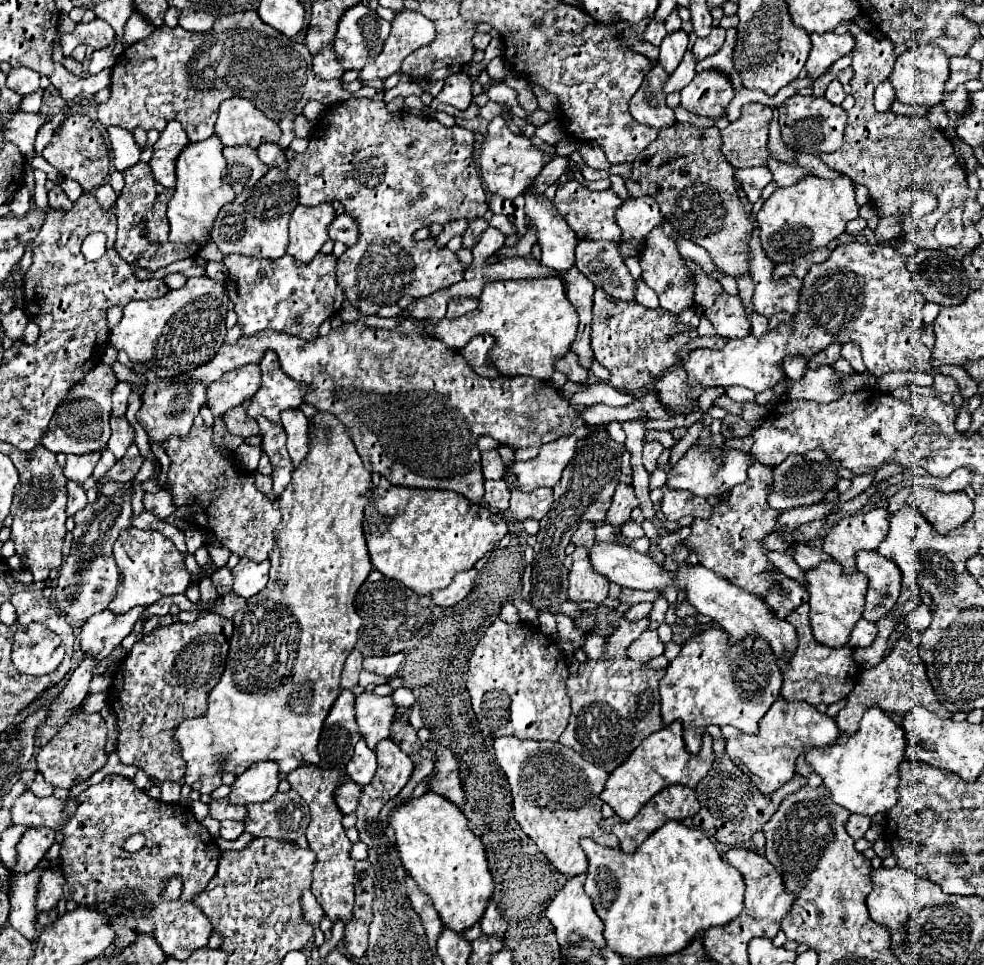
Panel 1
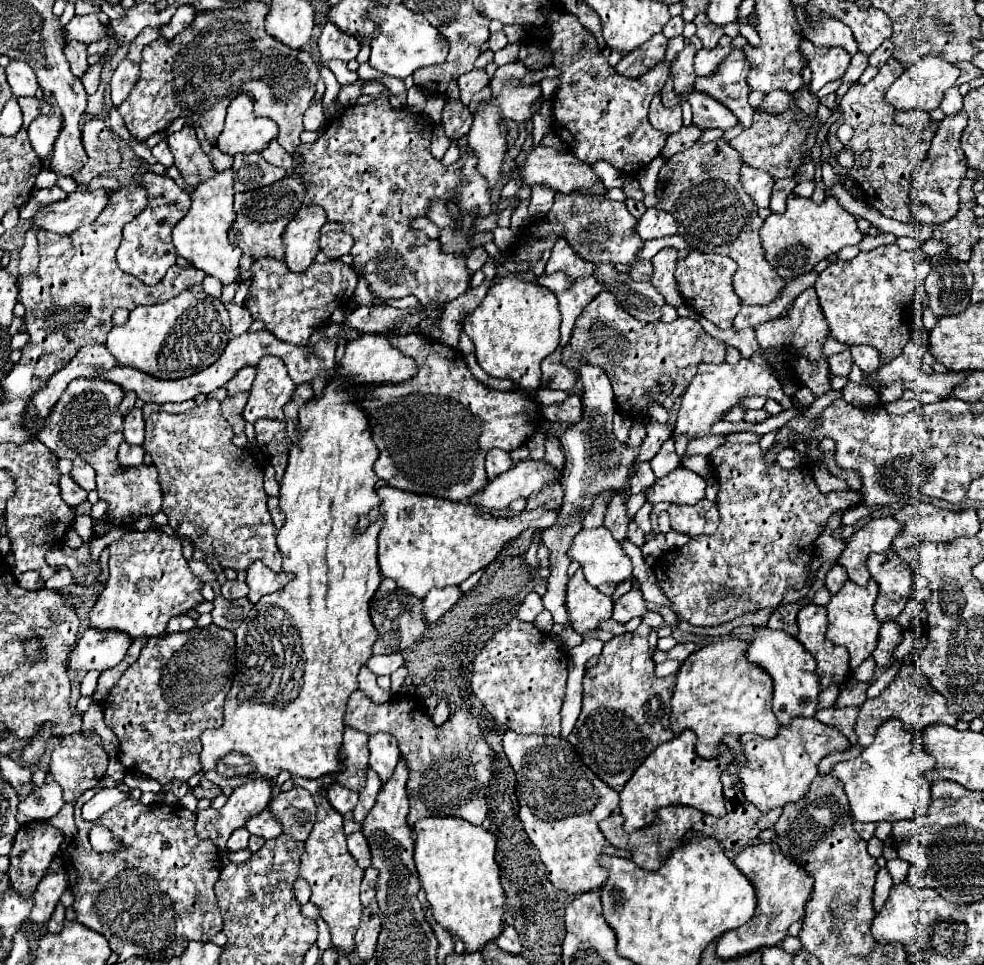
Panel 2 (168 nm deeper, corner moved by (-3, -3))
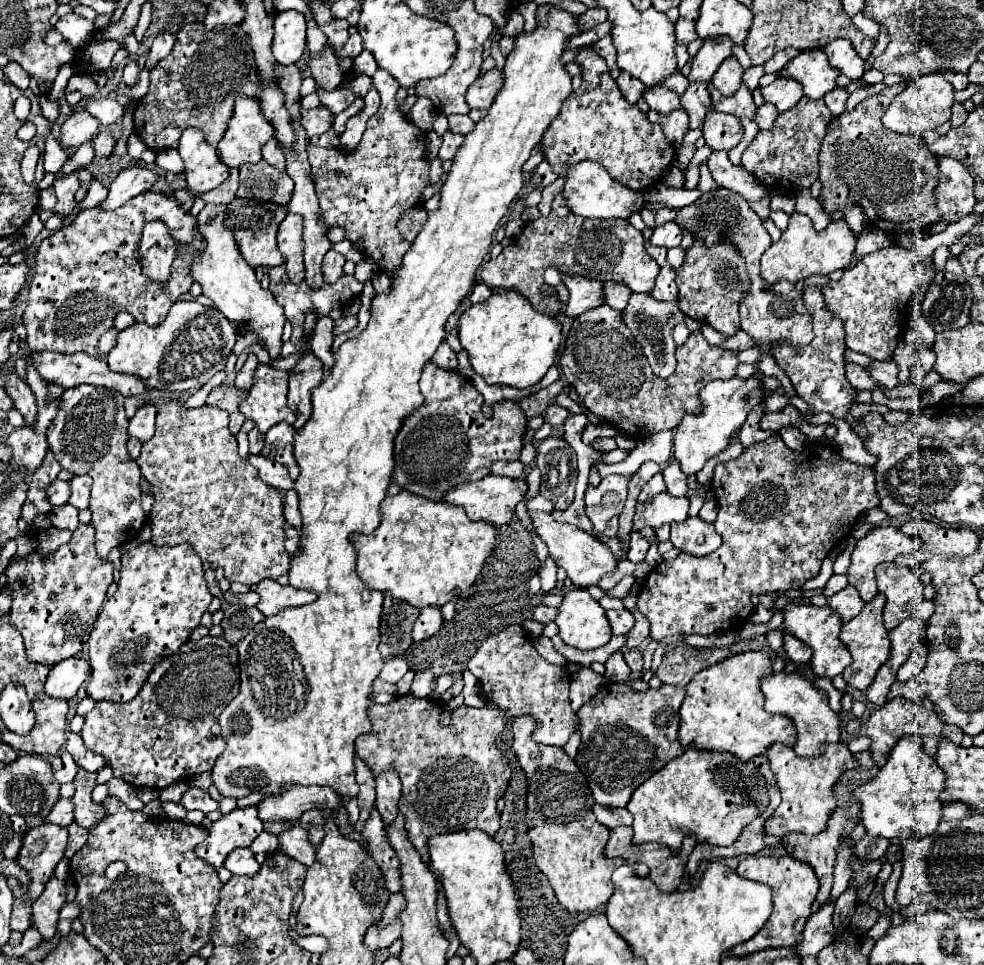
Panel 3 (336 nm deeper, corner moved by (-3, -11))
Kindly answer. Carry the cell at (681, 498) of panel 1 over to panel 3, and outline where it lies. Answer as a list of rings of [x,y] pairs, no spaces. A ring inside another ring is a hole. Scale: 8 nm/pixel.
[[[690,516],[686,522],[674,522],[672,526],[672,544],[680,552],[688,552],[692,556],[706,556],[714,552],[722,538],[714,532],[714,526],[700,516]]]

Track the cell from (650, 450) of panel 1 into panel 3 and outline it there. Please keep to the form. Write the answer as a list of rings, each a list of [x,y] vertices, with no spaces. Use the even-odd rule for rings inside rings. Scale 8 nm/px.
[[[670,460],[662,470],[666,488],[674,496],[686,496],[686,474],[678,466],[678,460]]]

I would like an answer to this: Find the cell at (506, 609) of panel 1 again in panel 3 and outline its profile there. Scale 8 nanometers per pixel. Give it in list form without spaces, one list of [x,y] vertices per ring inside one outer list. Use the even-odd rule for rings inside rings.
[[[536,606],[532,610],[532,620],[536,622],[552,622],[556,618],[556,608],[546,608],[546,606]]]

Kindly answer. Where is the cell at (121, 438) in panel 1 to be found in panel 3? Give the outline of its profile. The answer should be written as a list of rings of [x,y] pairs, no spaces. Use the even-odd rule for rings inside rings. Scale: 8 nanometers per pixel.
[[[144,404],[130,420],[128,434],[140,442],[148,442],[154,434],[154,420],[156,420],[156,406]]]

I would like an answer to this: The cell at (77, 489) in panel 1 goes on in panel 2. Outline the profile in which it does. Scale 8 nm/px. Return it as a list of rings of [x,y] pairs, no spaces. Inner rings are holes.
[[[62,476],[60,478],[60,482],[58,482],[58,486],[60,486],[60,494],[62,494],[62,500],[68,504],[68,506],[78,506],[78,504],[82,504],[84,500],[86,500],[86,490],[82,490],[70,476]]]

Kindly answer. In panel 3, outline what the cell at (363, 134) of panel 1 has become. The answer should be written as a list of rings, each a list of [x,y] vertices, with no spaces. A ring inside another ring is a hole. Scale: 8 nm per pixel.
[[[378,70],[372,78],[374,88],[380,92],[380,108],[368,120],[364,136],[354,150],[346,148],[318,148],[308,144],[308,160],[312,166],[312,178],[328,228],[340,226],[366,258],[370,258],[390,280],[400,270],[404,254],[410,250],[410,242],[400,236],[396,222],[406,210],[420,206],[422,190],[430,184],[428,158],[426,158],[426,134],[418,130],[396,108],[398,84],[386,70]]]

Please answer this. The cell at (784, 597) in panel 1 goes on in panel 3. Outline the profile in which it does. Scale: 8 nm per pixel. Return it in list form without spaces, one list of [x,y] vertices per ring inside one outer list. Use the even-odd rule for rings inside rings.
[[[784,632],[784,652],[796,664],[808,664],[810,662],[810,648],[804,642],[800,642],[798,638],[790,636],[788,632]]]

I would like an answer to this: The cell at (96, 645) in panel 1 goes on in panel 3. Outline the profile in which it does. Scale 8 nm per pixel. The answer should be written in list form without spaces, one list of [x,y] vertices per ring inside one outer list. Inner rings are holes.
[[[82,656],[66,658],[64,662],[58,662],[46,680],[46,694],[54,698],[70,700],[78,688],[88,680],[90,676],[90,664]]]

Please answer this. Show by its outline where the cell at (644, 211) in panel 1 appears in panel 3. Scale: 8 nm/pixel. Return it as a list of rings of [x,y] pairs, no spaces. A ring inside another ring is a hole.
[[[666,222],[666,224],[656,226],[650,236],[652,246],[664,246],[664,248],[680,246],[680,240],[682,240],[682,230],[674,222]]]

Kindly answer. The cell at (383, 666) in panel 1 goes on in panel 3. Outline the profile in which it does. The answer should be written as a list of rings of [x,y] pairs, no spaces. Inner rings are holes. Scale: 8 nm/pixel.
[[[398,656],[398,658],[386,660],[386,664],[384,664],[384,668],[380,670],[378,678],[384,680],[384,682],[392,682],[392,684],[394,684],[394,682],[398,682],[408,670],[410,670],[410,662],[408,662],[406,658]]]

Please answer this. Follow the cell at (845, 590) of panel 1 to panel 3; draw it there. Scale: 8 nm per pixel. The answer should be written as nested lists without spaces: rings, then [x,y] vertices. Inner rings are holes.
[[[876,594],[876,598],[872,602],[866,602],[866,606],[862,608],[862,614],[844,622],[842,628],[840,628],[840,640],[850,650],[852,658],[854,658],[852,664],[842,672],[842,676],[844,676],[848,686],[854,686],[858,690],[866,690],[870,686],[870,682],[874,680],[874,674],[882,666],[882,660],[888,658],[890,640],[888,640],[888,630],[882,624],[884,604],[886,604],[884,594]]]

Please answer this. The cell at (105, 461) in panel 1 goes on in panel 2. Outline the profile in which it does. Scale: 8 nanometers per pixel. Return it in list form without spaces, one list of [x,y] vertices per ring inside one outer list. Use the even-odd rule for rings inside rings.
[[[124,442],[120,446],[118,458],[120,458],[122,466],[140,466],[144,460],[144,450],[142,450],[142,446],[130,446]]]

